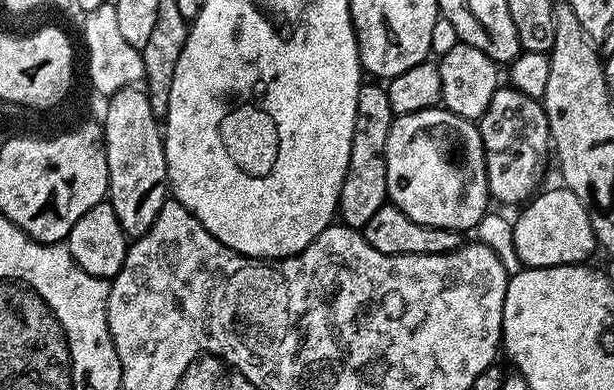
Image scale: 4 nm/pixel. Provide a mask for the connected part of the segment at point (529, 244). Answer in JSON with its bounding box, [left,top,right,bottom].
[512,188,595,268]

